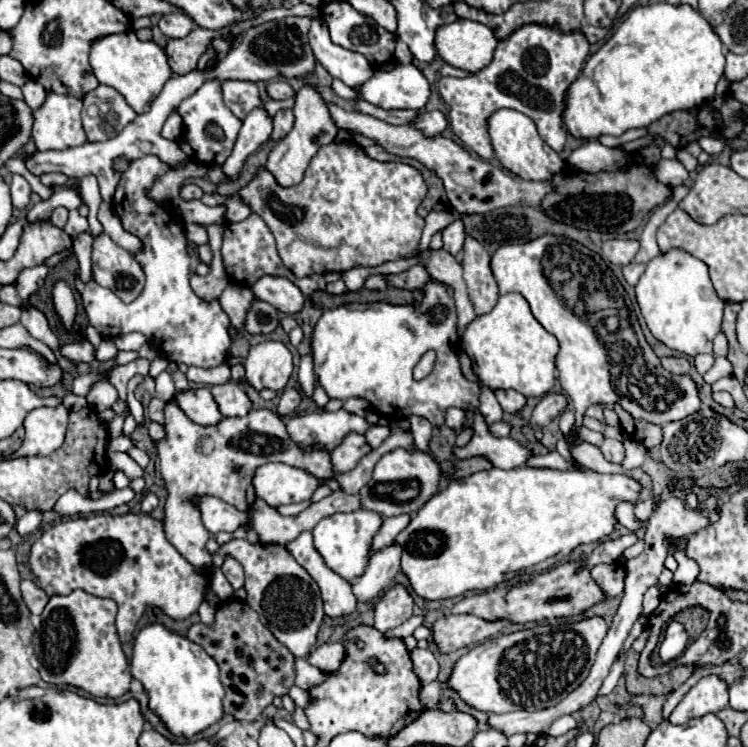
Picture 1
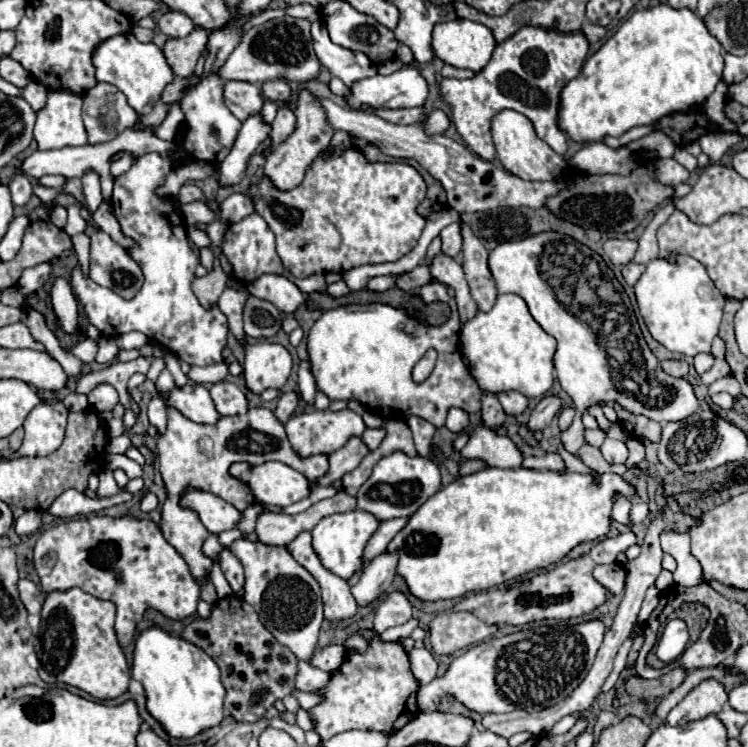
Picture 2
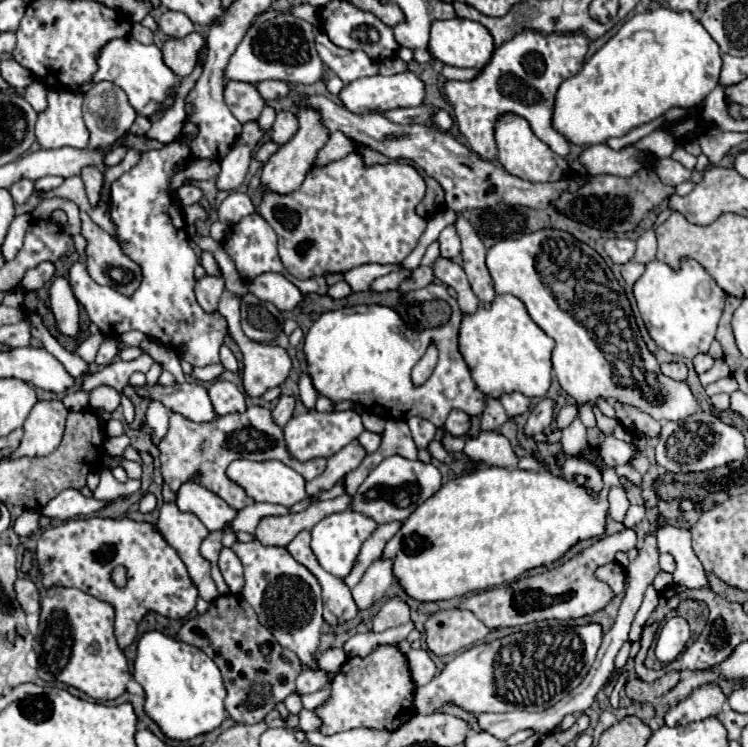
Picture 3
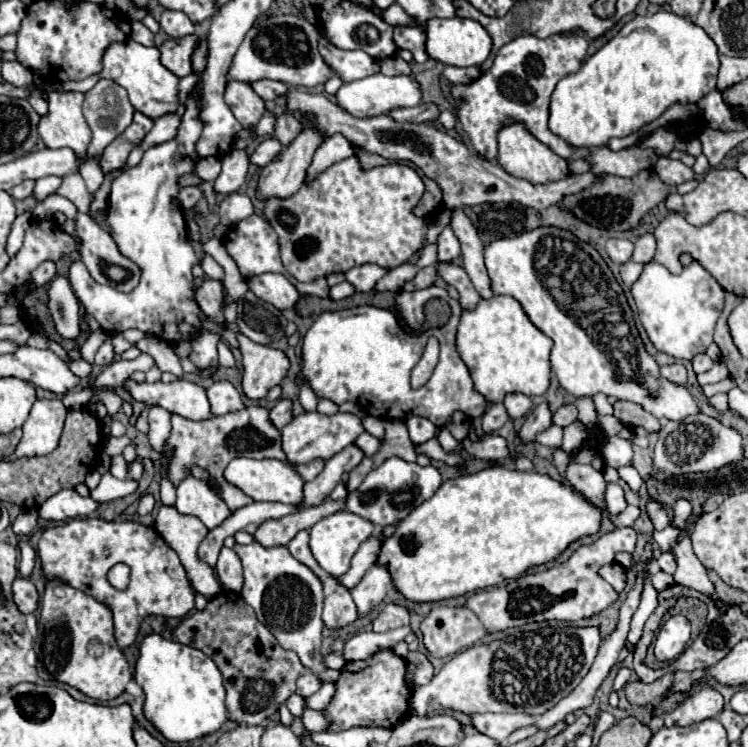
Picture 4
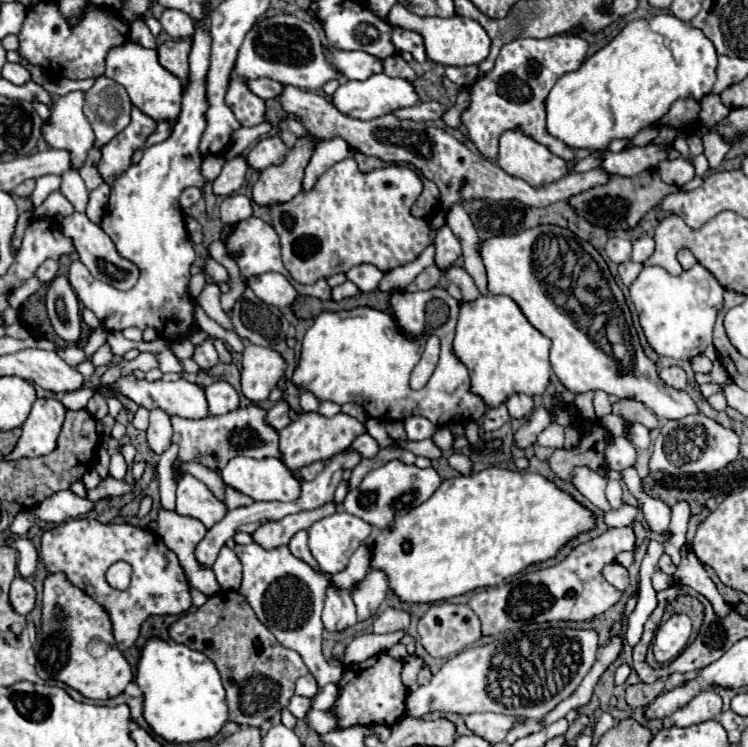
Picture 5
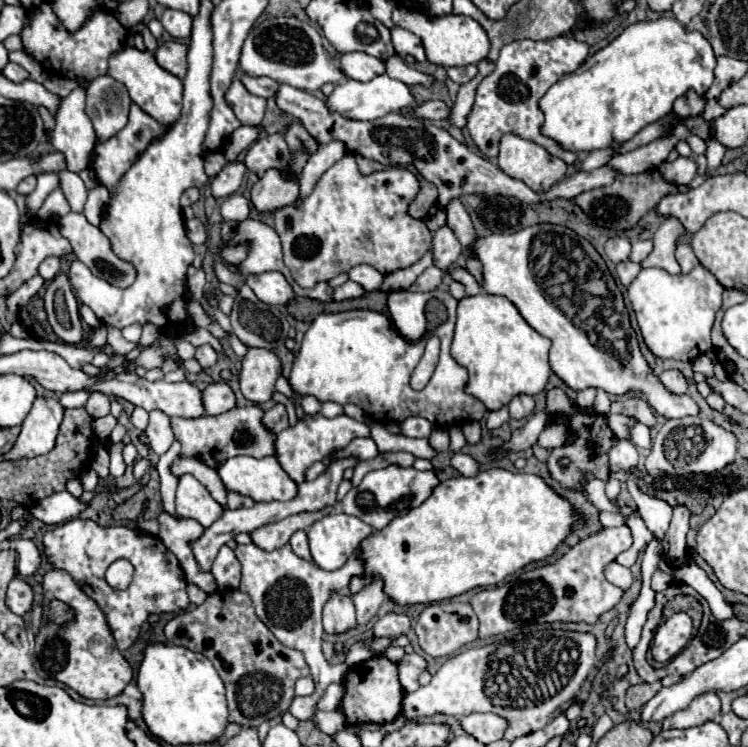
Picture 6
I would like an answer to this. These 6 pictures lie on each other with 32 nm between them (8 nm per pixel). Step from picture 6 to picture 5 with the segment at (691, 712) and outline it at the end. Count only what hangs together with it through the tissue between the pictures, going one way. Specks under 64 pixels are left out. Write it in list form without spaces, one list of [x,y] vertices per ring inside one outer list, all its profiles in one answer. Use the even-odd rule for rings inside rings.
[[[706,688],[700,694],[696,694],[686,706],[678,708],[676,712],[672,712],[670,716],[664,718],[664,728],[670,726],[692,726],[692,724],[700,724],[704,720],[712,720],[722,712],[722,698],[714,688]]]

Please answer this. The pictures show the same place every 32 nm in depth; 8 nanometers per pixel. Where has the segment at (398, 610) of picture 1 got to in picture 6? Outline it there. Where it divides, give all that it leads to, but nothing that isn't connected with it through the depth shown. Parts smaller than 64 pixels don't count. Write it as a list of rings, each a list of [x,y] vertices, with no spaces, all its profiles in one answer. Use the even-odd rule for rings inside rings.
[[[388,612],[374,624],[374,636],[400,636],[410,628],[410,618],[406,614]]]

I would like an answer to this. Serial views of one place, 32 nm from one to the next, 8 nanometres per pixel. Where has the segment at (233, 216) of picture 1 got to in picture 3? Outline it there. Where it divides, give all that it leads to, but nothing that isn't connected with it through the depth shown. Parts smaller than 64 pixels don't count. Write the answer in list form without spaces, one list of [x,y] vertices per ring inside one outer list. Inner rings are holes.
[[[232,192],[220,206],[218,206],[218,220],[222,224],[236,224],[242,218],[250,216],[254,212],[254,204],[248,198],[248,194],[242,192]]]

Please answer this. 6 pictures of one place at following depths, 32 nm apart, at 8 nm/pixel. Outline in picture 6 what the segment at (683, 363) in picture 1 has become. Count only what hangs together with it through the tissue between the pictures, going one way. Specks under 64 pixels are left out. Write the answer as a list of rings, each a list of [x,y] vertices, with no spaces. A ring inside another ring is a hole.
[[[664,370],[660,374],[660,382],[670,390],[670,392],[676,392],[676,394],[684,394],[688,384],[686,384],[686,378],[680,370]]]

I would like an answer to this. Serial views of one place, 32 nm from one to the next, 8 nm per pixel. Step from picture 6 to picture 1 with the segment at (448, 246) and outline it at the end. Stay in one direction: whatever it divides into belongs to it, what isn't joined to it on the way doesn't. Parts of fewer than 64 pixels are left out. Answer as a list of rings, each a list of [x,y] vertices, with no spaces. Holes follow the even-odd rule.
[[[456,220],[450,226],[446,226],[442,236],[444,236],[444,250],[448,250],[450,254],[456,256],[462,250],[464,240],[466,240],[466,232],[464,232],[462,220]]]

